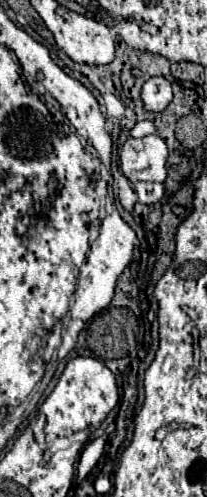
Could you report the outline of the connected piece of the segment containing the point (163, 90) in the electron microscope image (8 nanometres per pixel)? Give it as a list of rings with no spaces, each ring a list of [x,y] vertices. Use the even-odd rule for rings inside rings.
[[[157,76],[157,78],[145,80],[143,90],[141,90],[141,100],[143,100],[145,110],[149,110],[149,112],[163,112],[171,98],[173,98],[171,84],[165,78]]]

